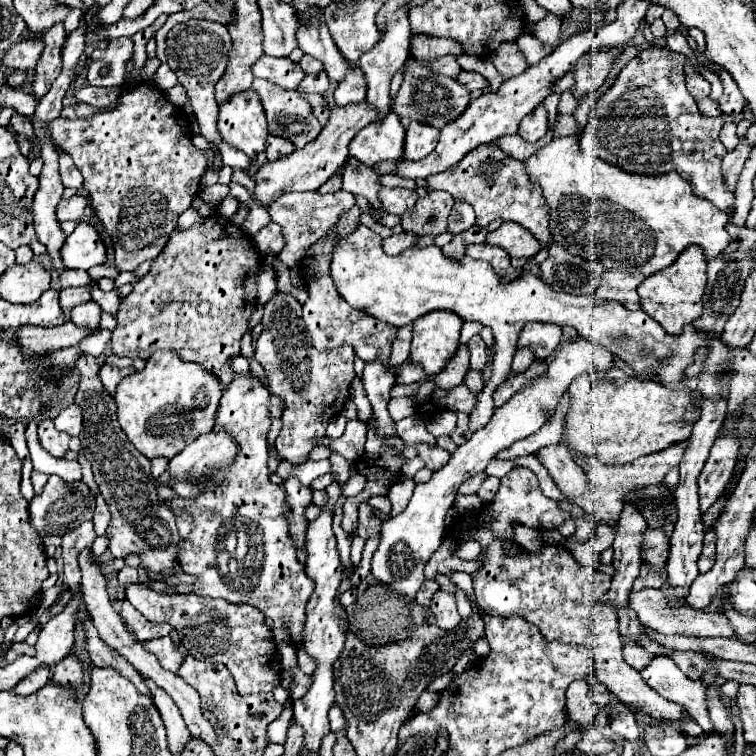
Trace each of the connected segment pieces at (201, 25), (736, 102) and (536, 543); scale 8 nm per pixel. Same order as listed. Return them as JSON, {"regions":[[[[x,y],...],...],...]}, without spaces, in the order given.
{"regions":[[[[187,20],[181,24],[175,24],[169,34],[167,34],[167,58],[169,58],[169,66],[173,68],[173,72],[179,78],[179,84],[185,86],[193,114],[199,120],[199,130],[201,134],[209,140],[215,142],[221,150],[221,158],[223,164],[231,166],[231,168],[241,168],[241,170],[249,170],[251,160],[231,148],[225,146],[225,142],[221,142],[219,132],[217,132],[217,102],[215,102],[215,84],[217,80],[223,76],[227,62],[229,62],[229,52],[231,52],[231,36],[227,32],[227,26],[219,24],[219,22],[209,22],[209,20]]],[[[719,68],[719,76],[721,76],[723,88],[725,88],[723,96],[719,98],[721,112],[727,114],[727,116],[739,116],[745,110],[745,98],[741,96],[737,84],[733,84],[733,78],[729,76],[729,72],[725,72],[723,68]]],[[[515,524],[515,542],[521,544],[523,548],[527,548],[529,552],[535,552],[535,554],[539,554],[543,548],[543,540],[541,540],[539,530],[531,530],[531,528],[525,528],[521,524]]]]}

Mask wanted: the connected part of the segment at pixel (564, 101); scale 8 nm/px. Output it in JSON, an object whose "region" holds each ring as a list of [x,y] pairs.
{"region":[[[563,92],[561,94],[561,102],[559,102],[559,114],[575,114],[579,106],[579,100],[573,96],[573,92]]]}

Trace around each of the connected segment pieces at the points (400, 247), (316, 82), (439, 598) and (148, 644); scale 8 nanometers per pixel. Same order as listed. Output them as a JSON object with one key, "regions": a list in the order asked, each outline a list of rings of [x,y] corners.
{"regions":[[[[409,232],[393,234],[391,238],[383,240],[383,248],[385,248],[385,252],[389,252],[391,256],[395,256],[395,254],[411,248],[411,246],[415,244],[415,240],[417,240],[417,234],[409,234]]],[[[321,70],[317,74],[307,74],[305,80],[301,80],[299,90],[301,92],[317,92],[317,94],[325,94],[329,88],[329,76]]],[[[437,590],[433,594],[433,600],[431,600],[431,610],[437,618],[437,626],[439,628],[455,628],[461,620],[459,612],[457,612],[457,606],[455,606],[455,598],[449,594],[449,592],[443,592],[443,590]]],[[[163,636],[163,638],[157,638],[157,640],[145,640],[141,642],[143,648],[151,654],[157,656],[159,664],[169,670],[169,672],[177,672],[181,662],[183,662],[183,654],[177,650],[177,646],[171,642],[169,636]]]]}

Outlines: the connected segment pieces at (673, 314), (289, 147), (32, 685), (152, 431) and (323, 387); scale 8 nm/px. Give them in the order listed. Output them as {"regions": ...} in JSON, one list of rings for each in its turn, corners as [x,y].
{"regions":[[[[693,244],[693,248],[685,248],[685,252],[681,252],[681,256],[669,268],[665,268],[665,272],[647,276],[639,284],[637,292],[641,296],[641,308],[651,318],[655,318],[665,328],[667,334],[681,334],[683,326],[691,324],[703,314],[703,290],[707,284],[705,264],[707,260],[701,248]]],[[[267,136],[267,146],[265,146],[265,154],[269,162],[279,160],[281,156],[287,156],[295,150],[295,144],[291,140],[285,138],[277,138],[277,136]]],[[[45,666],[37,668],[25,680],[21,680],[21,684],[17,684],[17,688],[13,688],[13,692],[19,696],[29,696],[29,694],[37,692],[39,688],[43,688],[47,684],[47,680],[49,680],[49,668],[45,668]]],[[[157,350],[141,372],[117,384],[117,418],[127,438],[143,456],[173,458],[201,434],[213,430],[221,394],[221,382],[211,372],[205,372],[201,364],[185,362],[177,352]]],[[[275,292],[275,296],[265,304],[261,324],[265,330],[257,340],[255,358],[265,368],[269,392],[287,402],[283,412],[283,428],[275,440],[275,448],[285,460],[303,464],[307,460],[305,456],[315,446],[315,438],[325,436],[327,422],[343,410],[343,404],[349,398],[349,384],[355,376],[355,352],[349,344],[335,348],[335,352],[319,352],[313,348],[301,318],[301,304],[293,294]]]]}

